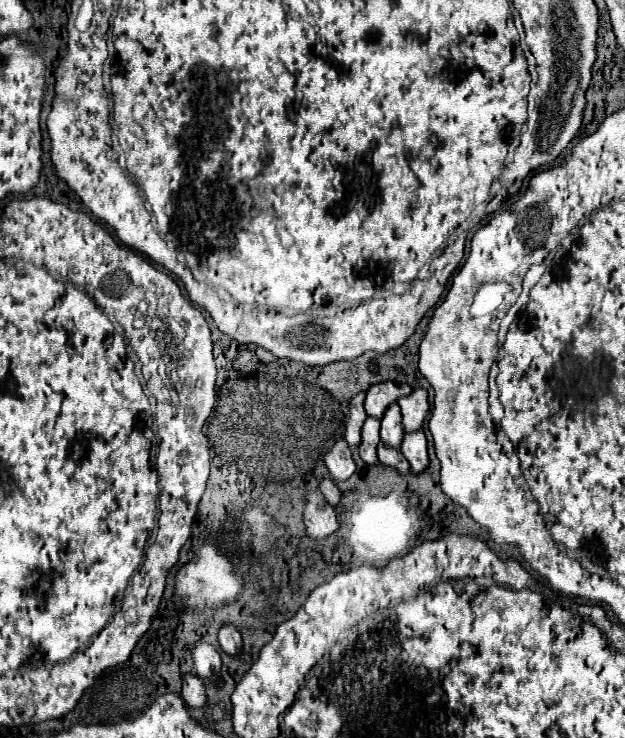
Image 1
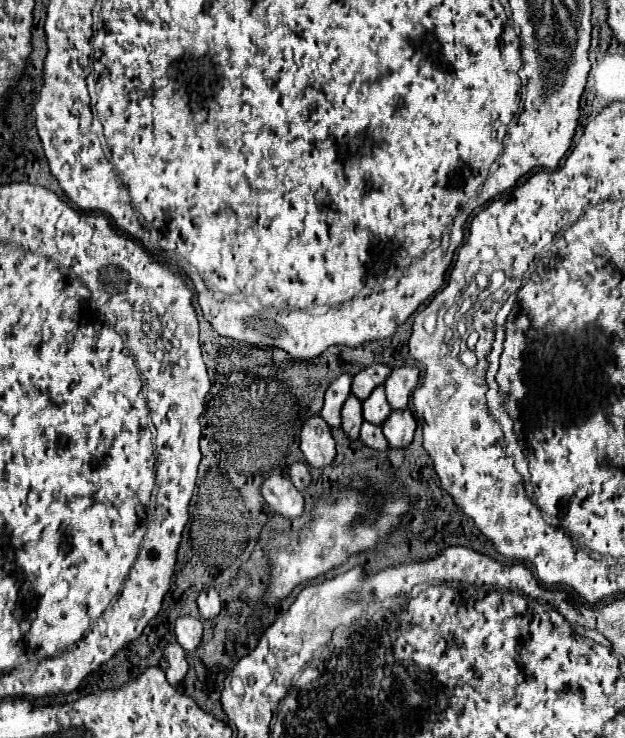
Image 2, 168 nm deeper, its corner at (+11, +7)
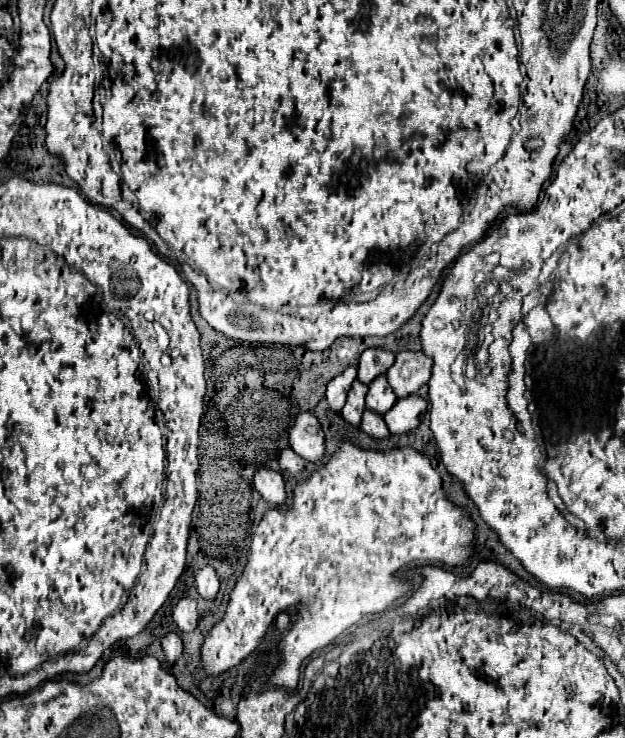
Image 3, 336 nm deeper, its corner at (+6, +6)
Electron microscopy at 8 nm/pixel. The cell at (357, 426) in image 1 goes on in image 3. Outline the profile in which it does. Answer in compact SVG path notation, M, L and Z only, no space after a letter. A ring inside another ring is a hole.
M348 366L342 374L338 374L334 380L328 382L328 390L326 390L326 398L328 398L328 404L332 408L332 412L340 412L344 408L344 402L346 402L346 394L352 386L352 382L356 380L356 366Z

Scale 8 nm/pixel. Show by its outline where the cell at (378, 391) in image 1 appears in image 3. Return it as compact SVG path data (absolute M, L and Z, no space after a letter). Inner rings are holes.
M368 348L360 356L358 364L358 380L362 384L370 384L376 376L386 374L388 368L394 364L394 354L380 350L380 348Z

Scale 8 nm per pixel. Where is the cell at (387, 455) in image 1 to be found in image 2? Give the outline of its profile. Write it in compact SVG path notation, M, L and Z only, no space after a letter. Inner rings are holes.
M363 421L363 427L361 427L361 441L371 449L387 449L389 447L387 439L381 433L381 427L367 423L367 421Z

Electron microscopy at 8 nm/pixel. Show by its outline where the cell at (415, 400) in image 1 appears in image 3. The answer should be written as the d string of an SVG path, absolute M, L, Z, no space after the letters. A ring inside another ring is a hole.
M400 352L386 378L398 398L416 394L432 374L432 360L424 352Z

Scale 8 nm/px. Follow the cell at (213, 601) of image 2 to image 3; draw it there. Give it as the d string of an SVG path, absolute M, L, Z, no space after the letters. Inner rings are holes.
M204 566L198 576L196 576L196 586L198 586L198 594L206 600L214 600L218 590L220 590L220 580L216 576L216 572L210 566Z

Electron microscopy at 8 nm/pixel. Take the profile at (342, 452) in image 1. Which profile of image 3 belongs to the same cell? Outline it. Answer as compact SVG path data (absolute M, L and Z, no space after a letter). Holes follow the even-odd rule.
M312 412L298 414L290 428L290 448L306 462L320 462L324 458L324 430Z

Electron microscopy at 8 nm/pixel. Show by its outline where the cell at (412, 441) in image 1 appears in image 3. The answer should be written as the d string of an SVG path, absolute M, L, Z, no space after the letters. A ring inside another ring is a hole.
M416 394L398 400L390 408L390 412L384 414L390 434L408 434L414 428L418 428L422 422L422 416L426 414L426 406L428 406L426 400L422 400Z

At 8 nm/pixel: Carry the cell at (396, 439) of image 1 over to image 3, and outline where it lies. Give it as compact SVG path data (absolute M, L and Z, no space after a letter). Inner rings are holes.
M378 376L370 386L368 386L368 394L366 394L366 408L384 416L392 406L396 404L396 396L390 388L390 384L386 382L386 376Z

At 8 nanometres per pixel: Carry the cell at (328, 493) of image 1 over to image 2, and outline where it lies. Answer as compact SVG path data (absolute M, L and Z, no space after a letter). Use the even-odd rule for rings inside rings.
M293 463L293 467L289 467L289 479L299 491L303 491L311 485L311 475L309 475L305 463Z

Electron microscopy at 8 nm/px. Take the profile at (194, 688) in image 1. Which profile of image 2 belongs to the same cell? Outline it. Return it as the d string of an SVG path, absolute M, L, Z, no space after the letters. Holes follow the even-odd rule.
M169 643L161 657L161 669L165 671L169 683L179 685L187 673L187 659L185 651L177 643Z

